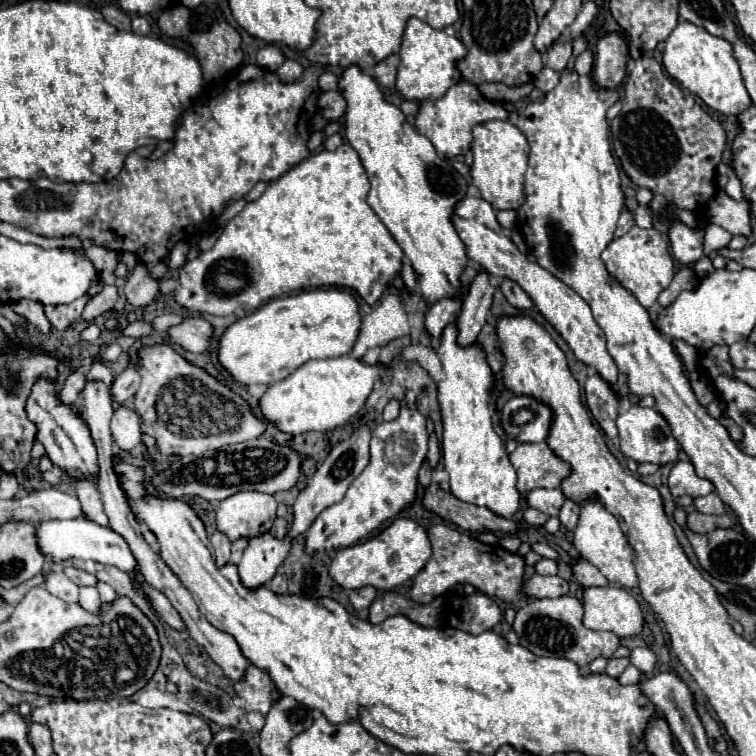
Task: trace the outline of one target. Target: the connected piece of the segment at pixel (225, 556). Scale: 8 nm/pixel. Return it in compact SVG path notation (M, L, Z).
M219 530L211 536L211 544L215 548L215 560L217 560L217 566L225 566L229 564L229 548L231 548L231 542L227 540L225 534L221 534Z

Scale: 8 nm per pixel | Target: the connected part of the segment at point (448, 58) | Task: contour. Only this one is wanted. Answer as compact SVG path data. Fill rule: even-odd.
M411 18L403 34L399 56L401 62L397 72L397 90L407 100L421 102L427 98L441 98L445 90L449 90L449 86L453 86L461 78L457 62L467 56L467 48L459 38L447 36L443 30L435 30L419 18Z

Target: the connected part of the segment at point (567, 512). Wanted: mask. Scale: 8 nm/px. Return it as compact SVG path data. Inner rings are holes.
M565 500L561 512L559 512L559 520L567 530L575 530L577 520L579 520L579 506L573 500Z

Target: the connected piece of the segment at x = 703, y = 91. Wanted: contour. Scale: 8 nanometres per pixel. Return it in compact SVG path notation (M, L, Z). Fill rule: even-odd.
M681 20L671 32L671 36L665 40L663 66L671 78L675 78L689 92L697 94L709 108L717 112L723 112L727 116L737 116L751 104L751 98L745 90L739 72L739 64L733 58L731 44L723 38L711 36L705 28Z

